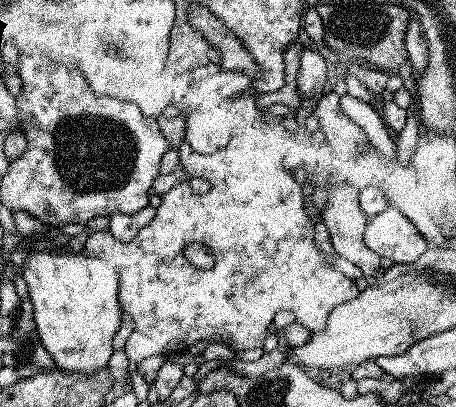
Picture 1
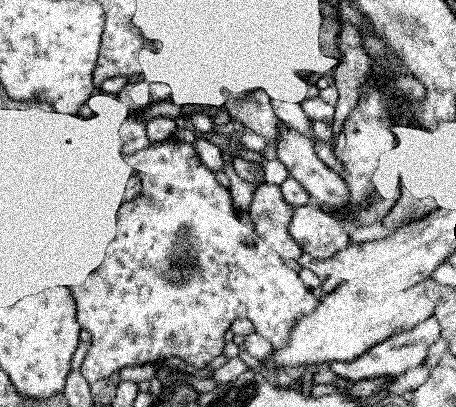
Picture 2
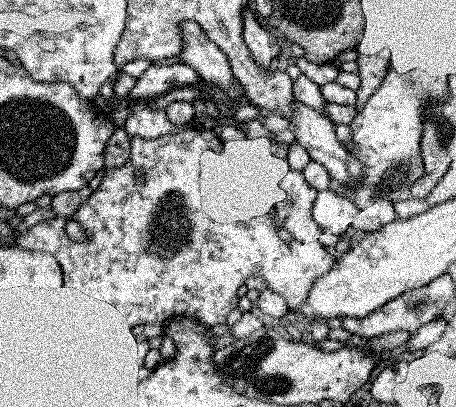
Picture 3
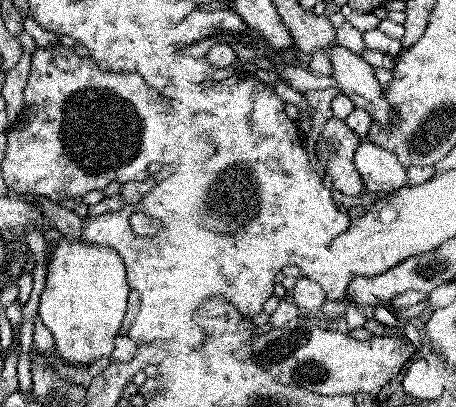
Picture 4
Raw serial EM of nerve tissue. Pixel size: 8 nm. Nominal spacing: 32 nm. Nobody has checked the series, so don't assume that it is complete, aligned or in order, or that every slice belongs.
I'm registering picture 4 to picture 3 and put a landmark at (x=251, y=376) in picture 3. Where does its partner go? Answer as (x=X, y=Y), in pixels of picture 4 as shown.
(x=284, y=365)

